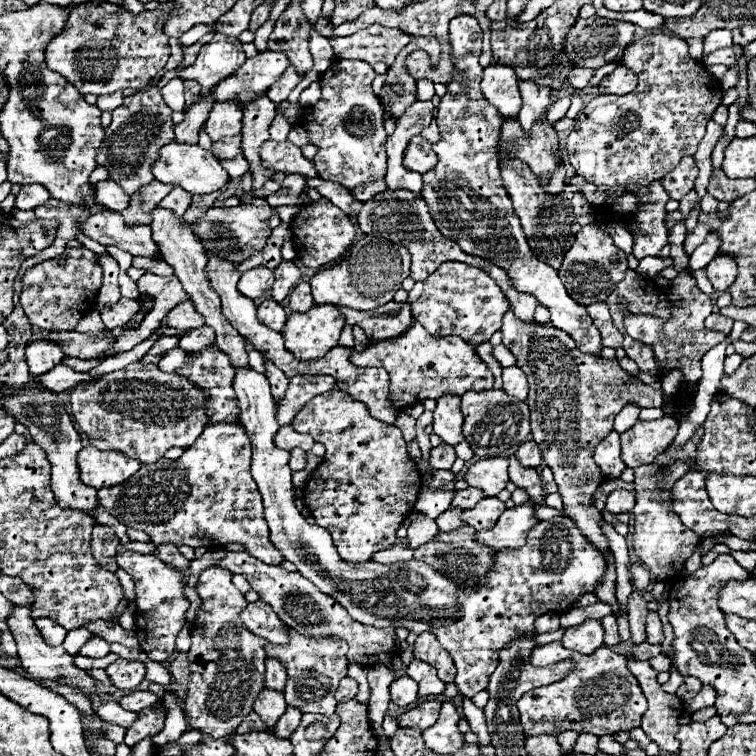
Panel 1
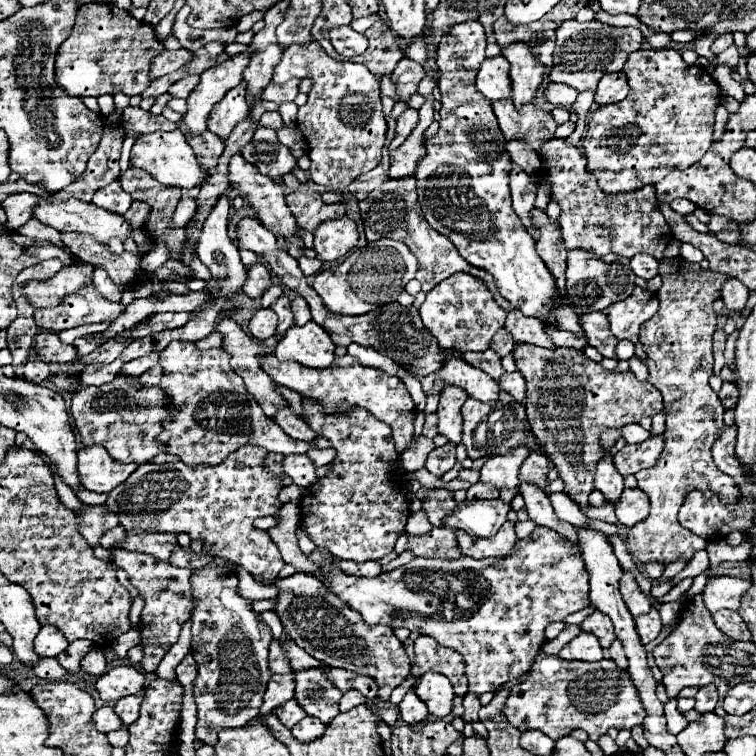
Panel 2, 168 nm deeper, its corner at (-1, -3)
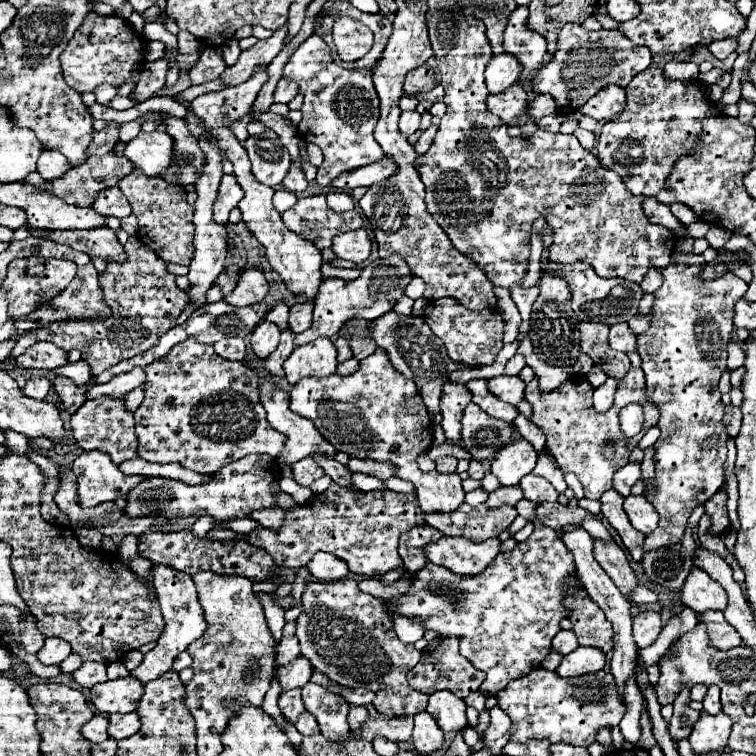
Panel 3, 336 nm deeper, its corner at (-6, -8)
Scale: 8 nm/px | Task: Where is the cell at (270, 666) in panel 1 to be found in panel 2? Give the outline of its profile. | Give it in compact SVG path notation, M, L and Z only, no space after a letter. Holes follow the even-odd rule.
M275 640L269 646L269 670L273 674L289 674L291 672L291 666L287 662L287 656L283 654L279 642L275 642Z

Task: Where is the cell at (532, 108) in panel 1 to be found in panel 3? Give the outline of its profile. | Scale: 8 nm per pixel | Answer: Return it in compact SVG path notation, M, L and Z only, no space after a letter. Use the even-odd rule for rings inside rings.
M516 7L516 9L510 13L510 17L508 17L508 27L506 27L506 31L504 31L504 51L510 53L510 55L516 55L516 59L524 65L520 83L544 65L544 55L546 55L546 39L544 39L540 33L530 31L530 29L526 27L526 23L528 23L528 7Z

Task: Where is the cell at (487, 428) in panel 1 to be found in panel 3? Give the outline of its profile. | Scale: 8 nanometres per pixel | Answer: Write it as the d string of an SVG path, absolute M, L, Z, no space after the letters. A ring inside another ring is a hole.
M468 403L462 415L462 447L476 459L494 459L496 451L514 439L514 427L486 415L476 403Z

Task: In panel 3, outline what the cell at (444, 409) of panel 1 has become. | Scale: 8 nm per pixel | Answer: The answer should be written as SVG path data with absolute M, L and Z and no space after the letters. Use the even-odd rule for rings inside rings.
M444 383L440 395L440 413L442 413L442 429L446 439L452 443L460 443L460 415L464 407L472 401L470 391L466 385L458 383Z

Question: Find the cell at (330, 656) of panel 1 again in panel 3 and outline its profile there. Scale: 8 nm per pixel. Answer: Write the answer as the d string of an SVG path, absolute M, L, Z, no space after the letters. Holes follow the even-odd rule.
M308 681L302 687L302 699L304 699L304 707L320 723L322 735L328 741L342 743L350 737L350 727L346 721L350 705L340 695L326 691L324 687L318 687L316 683Z

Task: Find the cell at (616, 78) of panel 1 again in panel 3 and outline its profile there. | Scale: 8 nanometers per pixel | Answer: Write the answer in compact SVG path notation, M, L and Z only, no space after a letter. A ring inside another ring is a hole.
M604 87L600 93L596 93L592 99L588 99L582 107L580 113L588 115L596 121L612 121L620 111L624 111L626 103L626 93L620 87Z

